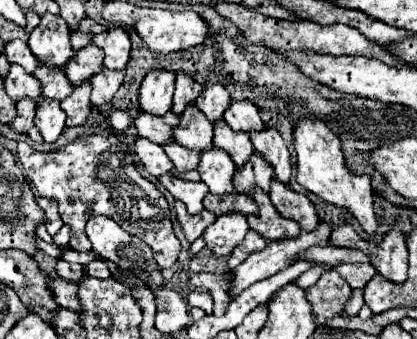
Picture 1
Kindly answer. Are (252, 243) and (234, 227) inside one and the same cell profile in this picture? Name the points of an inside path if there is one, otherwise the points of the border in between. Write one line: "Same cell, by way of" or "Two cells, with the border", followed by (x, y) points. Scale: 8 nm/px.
Two cells, with the border (228, 258), (235, 251), (235, 248), (237, 246), (240, 246), (240, 243), (244, 242), (244, 239), (246, 238), (246, 235), (248, 234), (249, 230)

